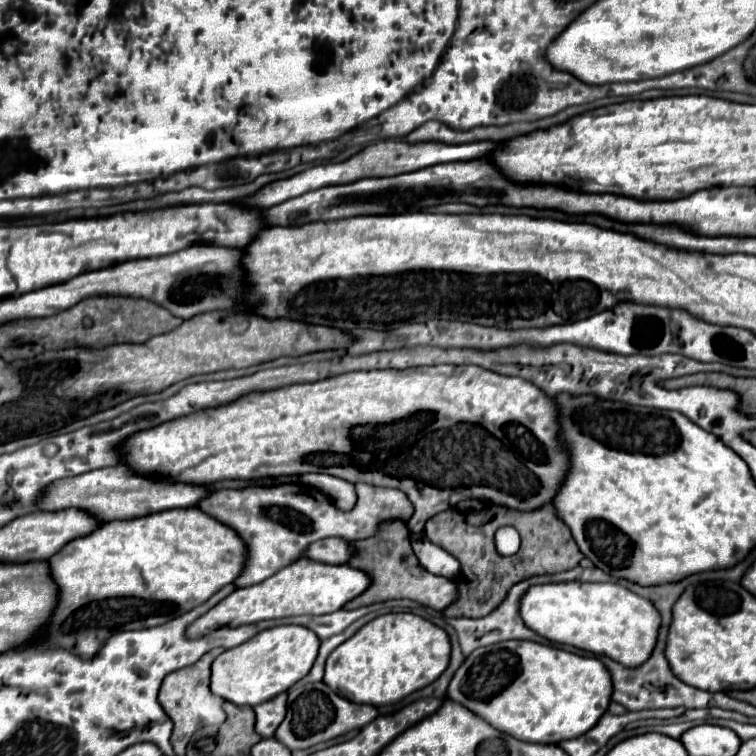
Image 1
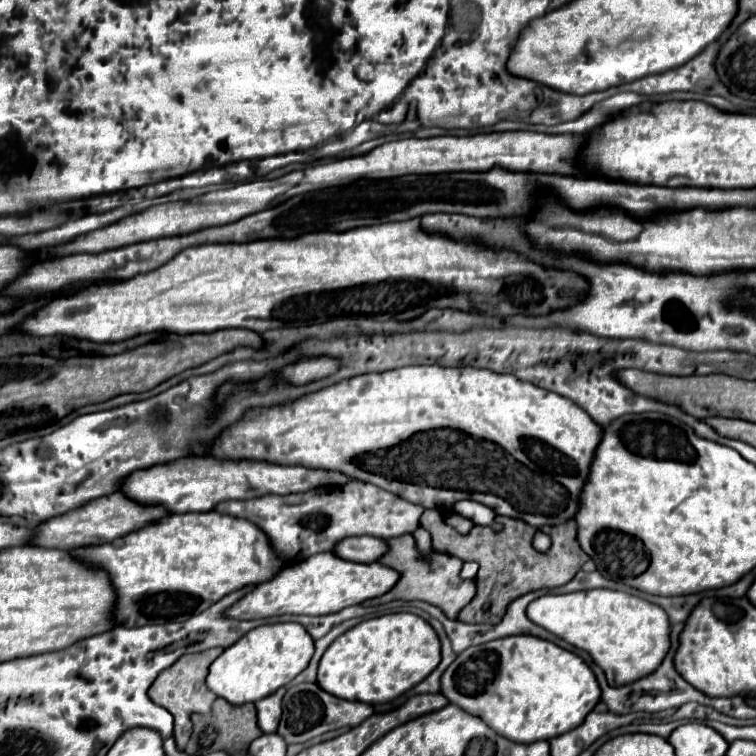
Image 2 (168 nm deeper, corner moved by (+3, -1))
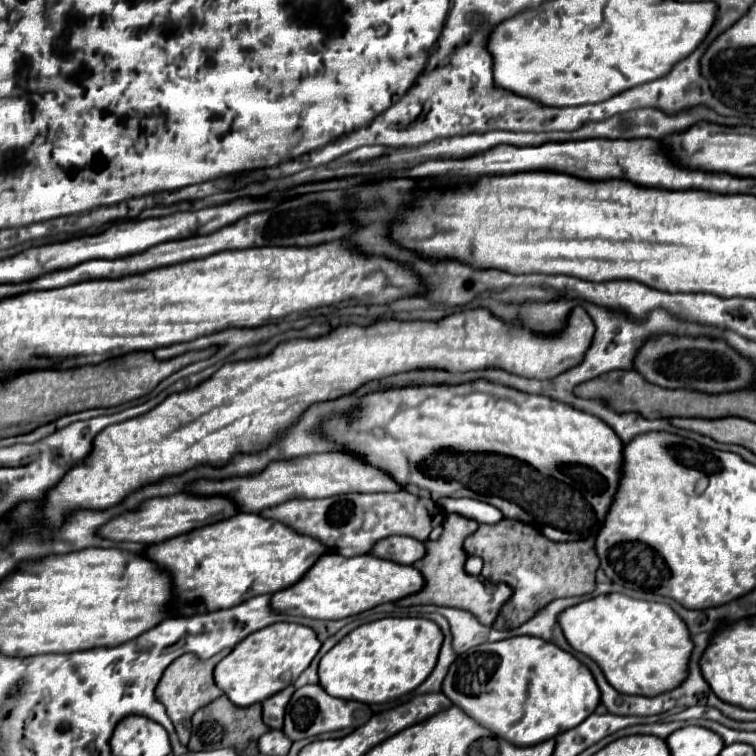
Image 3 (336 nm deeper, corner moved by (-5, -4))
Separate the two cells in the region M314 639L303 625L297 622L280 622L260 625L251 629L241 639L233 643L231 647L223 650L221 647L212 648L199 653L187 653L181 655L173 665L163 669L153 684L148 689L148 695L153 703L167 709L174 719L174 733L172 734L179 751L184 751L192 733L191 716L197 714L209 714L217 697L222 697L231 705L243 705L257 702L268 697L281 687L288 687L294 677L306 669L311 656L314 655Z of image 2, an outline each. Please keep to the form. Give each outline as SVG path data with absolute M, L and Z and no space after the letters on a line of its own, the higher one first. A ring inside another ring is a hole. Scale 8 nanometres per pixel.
M297 622L260 625L227 647L211 663L206 677L207 687L231 705L257 702L281 687L288 687L291 680L306 669L314 655L313 640L305 627Z
M212 648L199 653L187 653L181 655L173 665L163 669L153 684L148 689L148 695L153 703L160 705L167 709L174 719L174 733L172 734L176 746L179 751L184 751L185 746L192 733L191 716L197 714L209 714L211 712L213 703L217 699L213 691L209 690L206 684L206 677L208 675L209 666L221 653L223 648Z

